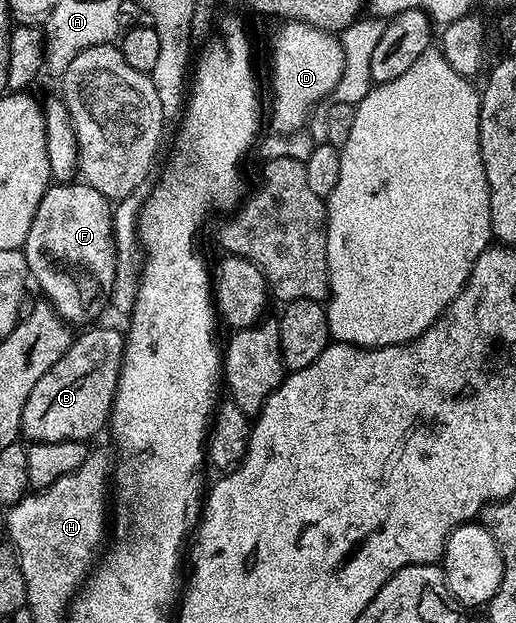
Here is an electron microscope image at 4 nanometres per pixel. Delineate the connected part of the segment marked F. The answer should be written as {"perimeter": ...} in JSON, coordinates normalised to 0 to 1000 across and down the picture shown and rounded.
{"perimeter":[[[157,289],[97,297],[83,321],[76,321],[45,400],[62,451],[72,451],[74,462],[87,465],[95,490],[128,517],[163,525],[194,512],[188,509],[203,485],[207,491],[213,483],[219,451],[227,446],[213,319]]]}

